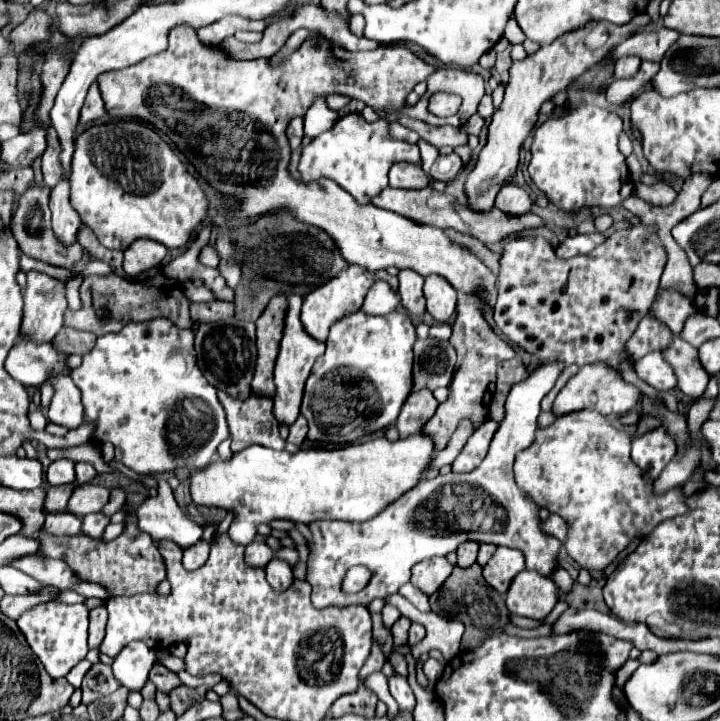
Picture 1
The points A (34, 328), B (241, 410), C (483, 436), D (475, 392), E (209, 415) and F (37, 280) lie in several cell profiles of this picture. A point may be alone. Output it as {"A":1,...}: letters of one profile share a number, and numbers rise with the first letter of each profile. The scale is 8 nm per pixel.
{"A":1,"B":2,"C":3,"D":4,"E":5,"F":1}

